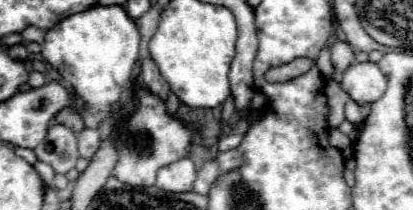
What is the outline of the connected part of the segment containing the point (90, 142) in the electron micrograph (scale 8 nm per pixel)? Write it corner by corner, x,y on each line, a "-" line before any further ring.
84,129
80,135
78,135
78,153
80,157
84,159
92,159
96,149
100,149
102,145
102,135
98,129

